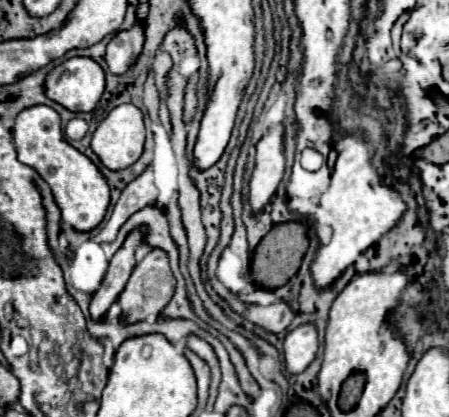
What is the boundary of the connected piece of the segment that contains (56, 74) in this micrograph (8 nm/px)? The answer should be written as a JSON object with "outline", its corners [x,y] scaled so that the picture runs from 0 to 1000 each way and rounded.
{"outline":[[[160,137],[125,156],[98,189],[102,233],[151,266],[192,271],[232,223],[232,170],[200,137]]]}

